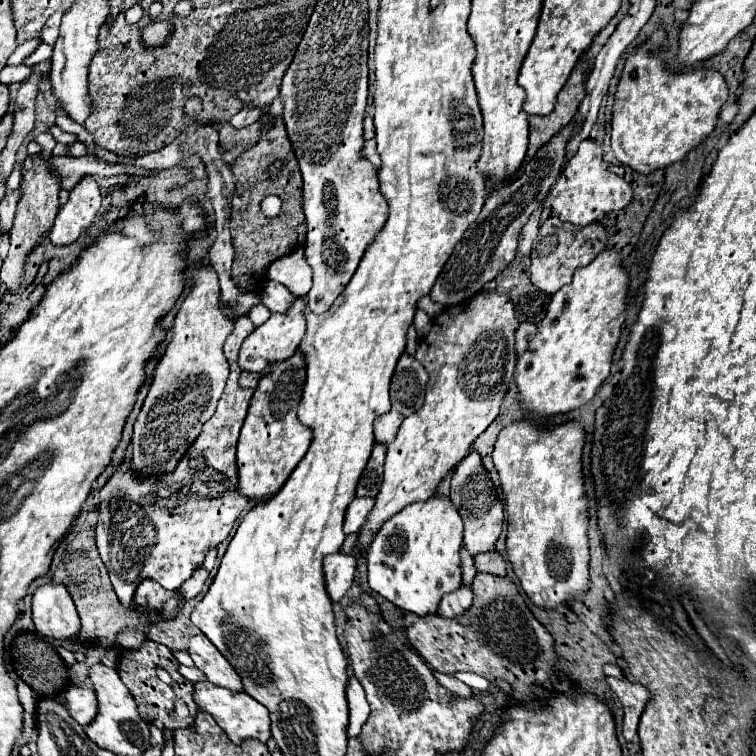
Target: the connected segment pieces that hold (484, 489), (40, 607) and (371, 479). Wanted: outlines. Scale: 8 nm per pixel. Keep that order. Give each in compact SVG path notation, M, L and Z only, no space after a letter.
M471 451L457 467L451 477L451 501L457 507L465 523L465 549L471 555L493 551L503 527L503 503L495 491L495 485L489 479L489 473L483 467L483 459L477 451Z
M57 583L43 585L33 593L33 623L41 635L59 641L75 639L81 631L75 603Z
M375 443L371 459L359 479L357 497L377 497L383 481L383 463L385 463L385 445Z

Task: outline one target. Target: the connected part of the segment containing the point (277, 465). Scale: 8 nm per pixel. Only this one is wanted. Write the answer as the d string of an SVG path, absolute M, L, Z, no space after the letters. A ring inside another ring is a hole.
M297 351L291 359L275 363L273 371L263 375L243 423L237 443L239 493L253 501L267 501L289 479L293 469L305 457L311 443L311 429L297 419L297 405L305 385L305 359Z

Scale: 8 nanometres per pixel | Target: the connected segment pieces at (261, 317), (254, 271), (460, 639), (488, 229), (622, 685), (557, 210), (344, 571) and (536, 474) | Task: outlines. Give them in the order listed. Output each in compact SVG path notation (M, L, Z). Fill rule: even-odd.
M257 303L257 305L249 311L249 319L251 319L255 325L263 325L269 317L271 317L271 311L269 311L267 307L263 307L263 303Z
M277 117L273 127L259 139L259 143L251 149L247 149L231 167L233 175L237 179L237 187L231 199L231 237L235 247L235 261L233 261L233 281L239 289L261 293L263 283L267 281L267 267L291 251L297 249L297 227L305 223L303 215L303 179L301 171L295 159L295 153L291 149L283 119ZM281 161L281 173L269 175L269 165ZM267 195L281 197L281 213L279 217L265 217L261 213L261 201Z
M477 573L473 581L473 595L475 597L473 597L471 609L459 619L445 619L441 615L427 615L427 617L403 615L411 647L439 673L455 675L457 671L471 671L471 673L483 675L489 681L505 679L511 683L513 693L519 695L517 699L525 699L525 701L537 699L537 691L541 689L539 683L547 681L553 675L553 667L557 659L553 651L551 633L535 619L525 599L521 597L517 585L511 583L507 577Z
M571 121L545 147L539 149L539 153L535 155L535 159L531 159L527 163L527 167L519 179L515 179L509 185L501 185L501 187L491 189L489 199L485 201L485 207L479 213L477 221L467 229L463 241L457 243L455 253L449 257L441 275L435 281L435 287L429 295L435 303L441 303L445 307L451 307L453 303L465 303L487 281L495 279L515 259L519 231L527 223L529 215L547 197L551 185L555 183L555 179L559 175L563 161L565 161L565 145L575 133L577 133L577 127Z
M607 677L607 683L613 689L613 693L619 697L619 701L623 703L623 709L625 709L623 735L625 735L627 741L633 741L633 737L637 735L639 717L641 717L641 713L647 705L647 699L649 699L649 691L643 685L631 683L627 679Z
M585 139L585 143L579 145L577 155L565 165L561 177L551 189L549 201L551 201L551 215L559 217L561 221L573 223L573 225L591 225L595 221L601 221L611 211L625 209L633 199L631 185L619 177L617 173L611 173L607 165L603 163L603 149L591 139Z
M333 553L323 559L323 573L325 573L325 589L333 603L339 603L341 597L347 593L347 589L353 583L357 569L357 561L353 555L345 553Z
M521 419L509 423L495 441L493 463L501 477L501 487L507 501L507 559L513 565L515 575L521 581L523 591L543 609L553 609L559 603L581 599L589 589L589 501L585 493L583 475L583 447L585 429L581 423L565 423L551 431L535 425L533 421Z

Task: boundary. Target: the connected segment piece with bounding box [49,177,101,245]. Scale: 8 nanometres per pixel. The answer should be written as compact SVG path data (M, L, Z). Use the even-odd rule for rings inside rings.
M93 177L81 179L71 191L69 201L59 209L55 225L49 233L53 245L69 245L91 225L101 207L101 191Z

